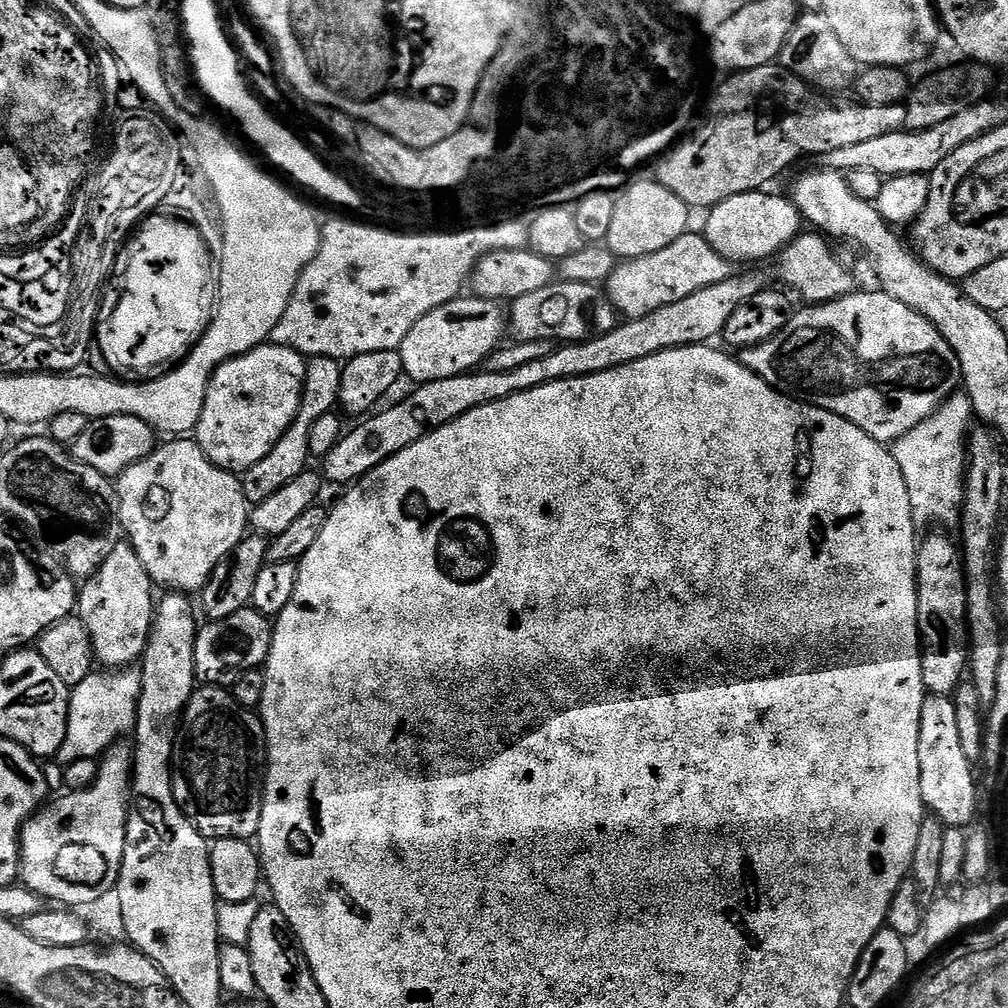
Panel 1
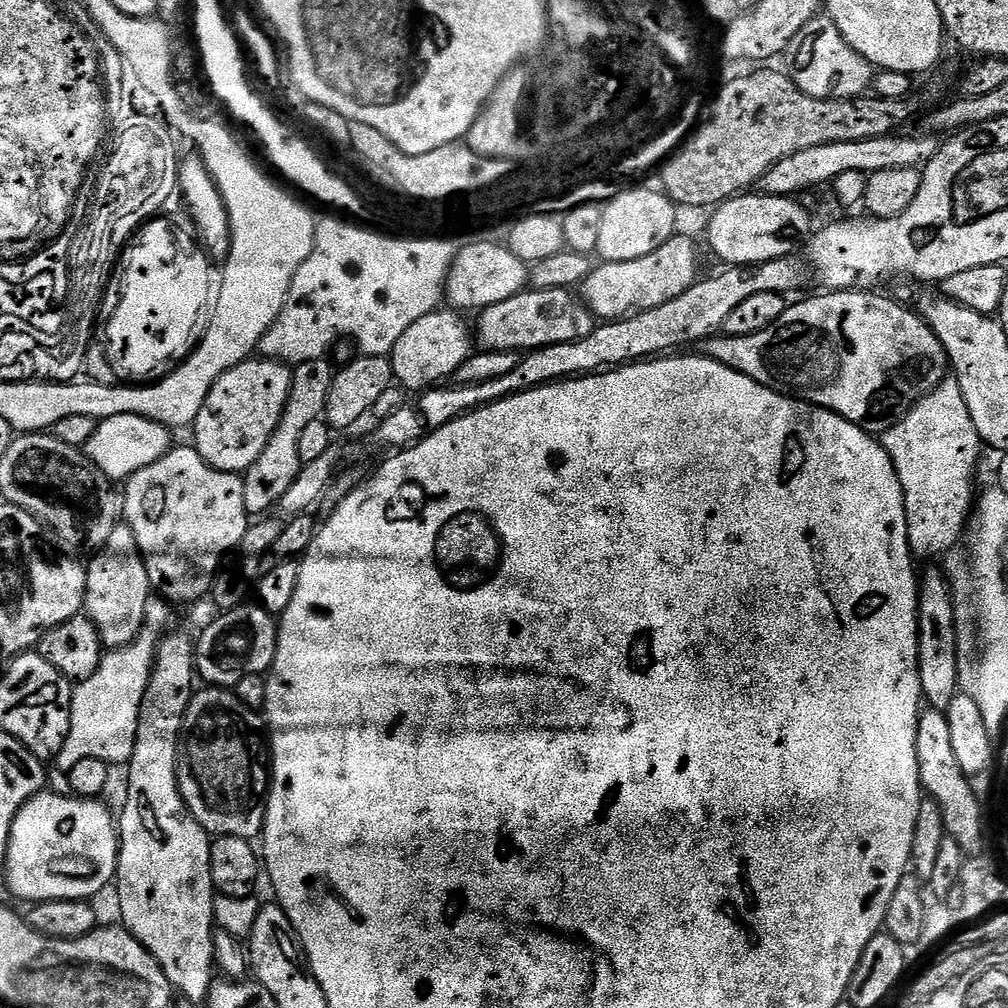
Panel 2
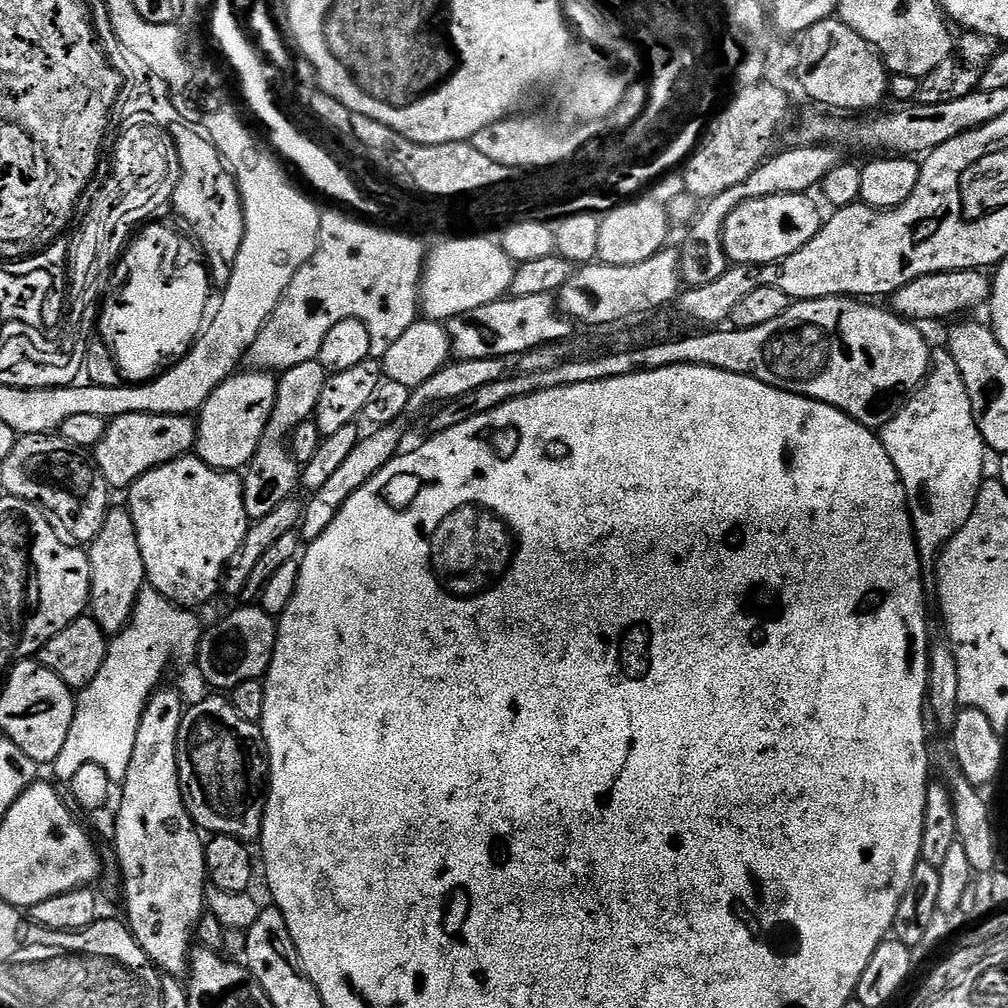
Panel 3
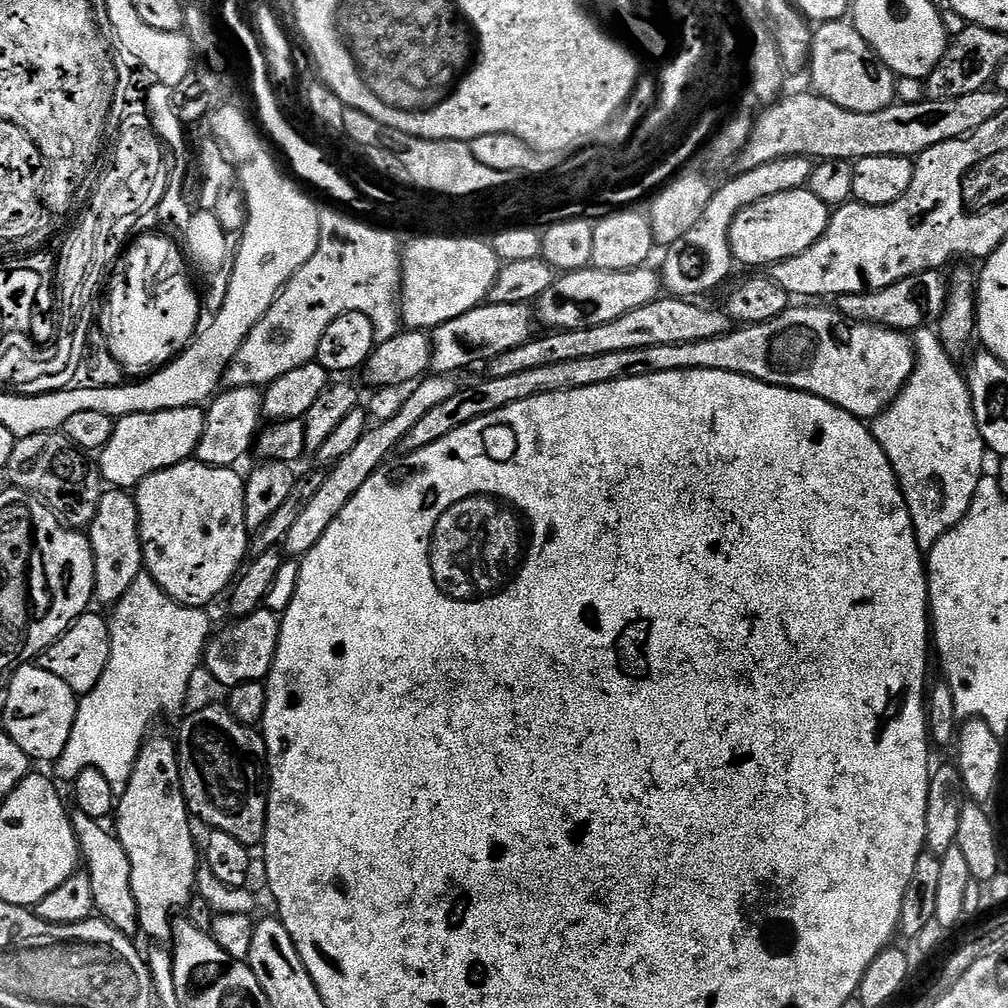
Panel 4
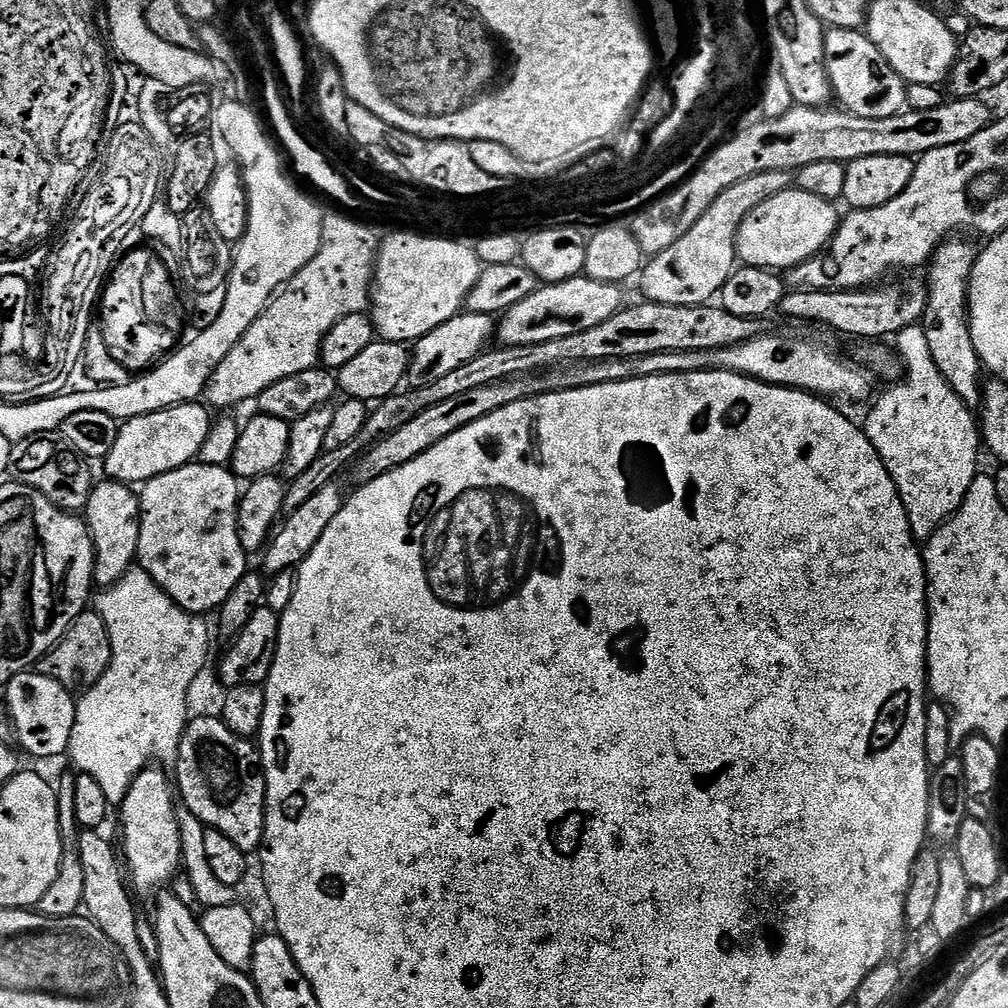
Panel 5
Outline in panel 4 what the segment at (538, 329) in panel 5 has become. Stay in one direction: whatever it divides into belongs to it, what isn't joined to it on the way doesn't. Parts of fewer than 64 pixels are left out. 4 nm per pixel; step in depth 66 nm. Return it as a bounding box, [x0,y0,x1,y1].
[534,266,662,330]

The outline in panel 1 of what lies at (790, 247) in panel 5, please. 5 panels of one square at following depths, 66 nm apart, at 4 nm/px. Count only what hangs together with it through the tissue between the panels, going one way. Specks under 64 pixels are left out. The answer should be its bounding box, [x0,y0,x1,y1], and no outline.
[702,190,806,262]

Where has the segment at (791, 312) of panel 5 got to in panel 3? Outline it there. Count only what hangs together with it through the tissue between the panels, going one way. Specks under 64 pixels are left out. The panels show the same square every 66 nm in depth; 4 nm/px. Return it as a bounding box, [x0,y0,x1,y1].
[890,268,992,320]

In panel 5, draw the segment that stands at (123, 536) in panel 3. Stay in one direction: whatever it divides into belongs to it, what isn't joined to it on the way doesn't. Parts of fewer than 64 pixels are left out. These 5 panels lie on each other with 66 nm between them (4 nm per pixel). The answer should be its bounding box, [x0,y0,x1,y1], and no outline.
[84,478,140,589]

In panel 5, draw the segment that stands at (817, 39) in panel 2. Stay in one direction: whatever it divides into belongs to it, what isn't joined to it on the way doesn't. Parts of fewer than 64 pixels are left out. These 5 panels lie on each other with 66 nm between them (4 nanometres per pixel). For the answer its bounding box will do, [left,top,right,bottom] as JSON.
[824,27,908,118]

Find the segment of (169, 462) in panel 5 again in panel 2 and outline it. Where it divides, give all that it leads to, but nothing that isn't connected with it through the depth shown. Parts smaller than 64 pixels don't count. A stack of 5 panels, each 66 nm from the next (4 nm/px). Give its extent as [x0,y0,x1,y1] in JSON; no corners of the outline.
[82,414,174,482]

